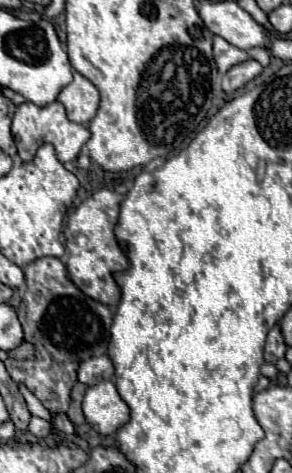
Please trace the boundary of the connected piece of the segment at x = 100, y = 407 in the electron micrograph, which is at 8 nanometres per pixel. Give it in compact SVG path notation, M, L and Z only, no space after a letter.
M98 381L88 387L82 401L86 421L100 435L114 435L118 423L126 423L126 403L118 399L118 391L112 381Z

